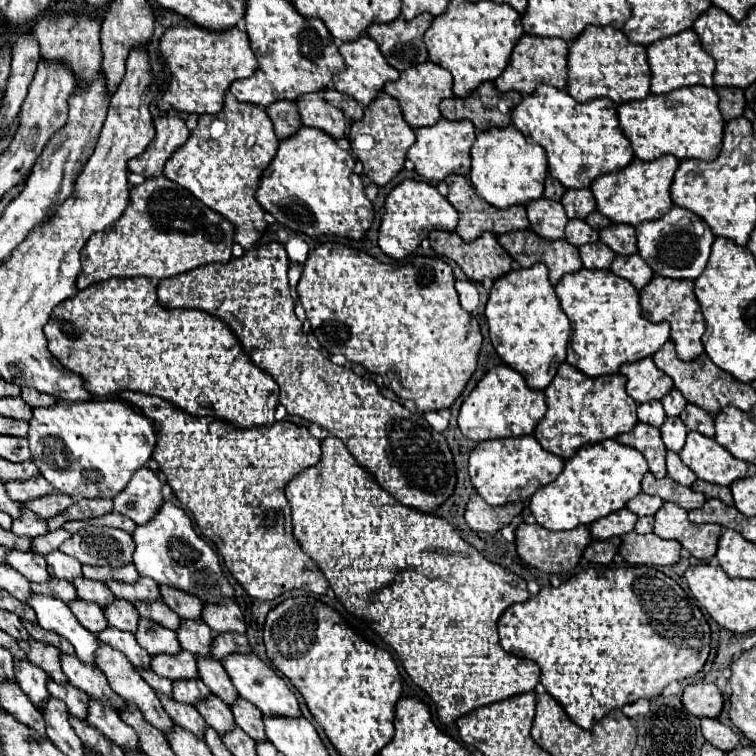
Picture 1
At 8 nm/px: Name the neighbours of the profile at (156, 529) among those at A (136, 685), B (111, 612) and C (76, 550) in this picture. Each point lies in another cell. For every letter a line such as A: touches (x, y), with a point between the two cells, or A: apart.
A: apart
B: apart
C: touches (134, 547)

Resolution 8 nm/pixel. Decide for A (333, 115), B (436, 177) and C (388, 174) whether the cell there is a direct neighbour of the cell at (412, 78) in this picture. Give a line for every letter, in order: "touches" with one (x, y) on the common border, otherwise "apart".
A: apart
B: touches (429, 126)
C: touches (401, 109)

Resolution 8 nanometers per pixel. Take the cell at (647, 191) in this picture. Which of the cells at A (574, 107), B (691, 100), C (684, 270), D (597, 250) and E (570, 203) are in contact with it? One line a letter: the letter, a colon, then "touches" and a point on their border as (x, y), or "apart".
A: touches (611, 172)
B: touches (658, 158)
C: touches (655, 219)
D: apart
E: touches (594, 198)

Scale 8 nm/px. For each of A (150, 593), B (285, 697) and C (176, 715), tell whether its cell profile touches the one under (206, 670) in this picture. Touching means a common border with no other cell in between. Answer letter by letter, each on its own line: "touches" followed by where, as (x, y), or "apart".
A: apart
B: touches (230, 678)
C: apart

